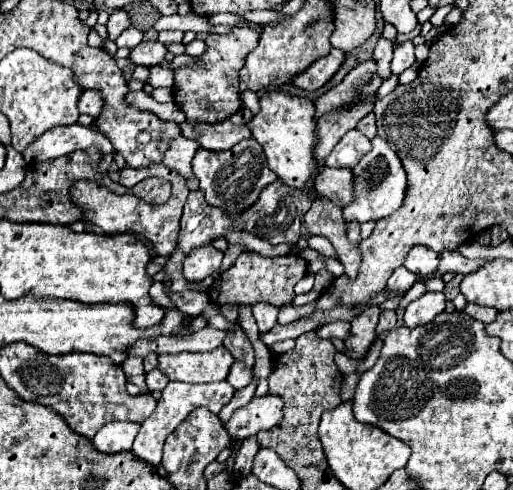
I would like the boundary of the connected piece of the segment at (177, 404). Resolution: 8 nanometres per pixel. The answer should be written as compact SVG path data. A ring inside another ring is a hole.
M170 381L166 385L166 389L162 391L162 397L154 409L154 413L140 425L140 431L134 439L134 455L150 465L158 465L160 459L162 459L162 445L166 441L166 437L186 419L186 415L196 409L196 407L208 407L212 413L220 413L220 409L232 399L234 395L234 389L226 383L226 381L220 381L220 383L182 383L182 381Z

